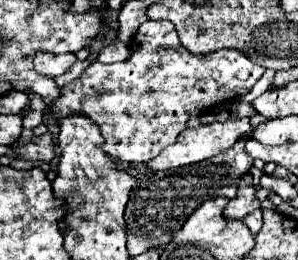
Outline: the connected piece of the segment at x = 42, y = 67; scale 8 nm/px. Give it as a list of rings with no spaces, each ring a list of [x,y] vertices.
[[[38,52],[34,58],[34,68],[42,76],[60,76],[72,68],[76,62],[76,54],[50,54],[50,52]]]

